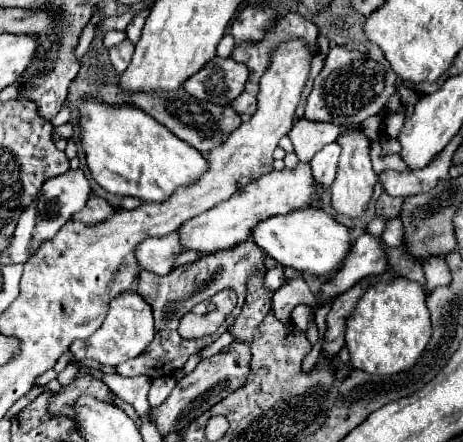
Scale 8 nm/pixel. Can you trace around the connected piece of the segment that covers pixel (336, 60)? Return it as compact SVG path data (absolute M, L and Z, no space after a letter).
M373 42L337 44L335 48L329 50L327 60L325 60L325 68L315 78L313 92L309 94L307 108L305 108L305 118L311 122L339 122L339 126L361 124L365 118L377 116L383 110L387 100L395 94L395 82L397 82L397 74L391 70L389 62L385 60L385 56L377 44L373 44Z

